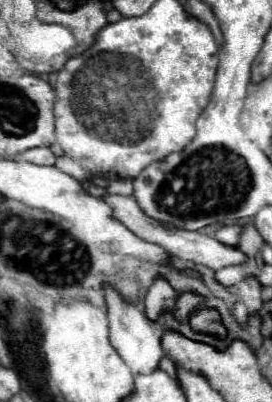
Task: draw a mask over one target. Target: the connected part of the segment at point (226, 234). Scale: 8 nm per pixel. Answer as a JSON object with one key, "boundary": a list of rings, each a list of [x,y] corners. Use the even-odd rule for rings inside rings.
{"boundary":[[[221,226],[215,234],[215,238],[223,244],[231,244],[231,246],[237,246],[239,242],[239,234],[241,234],[241,226]]]}

